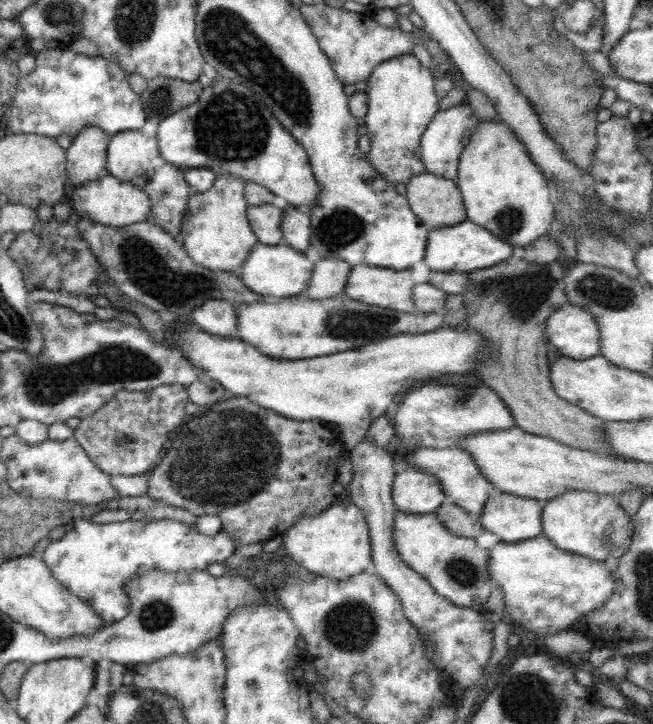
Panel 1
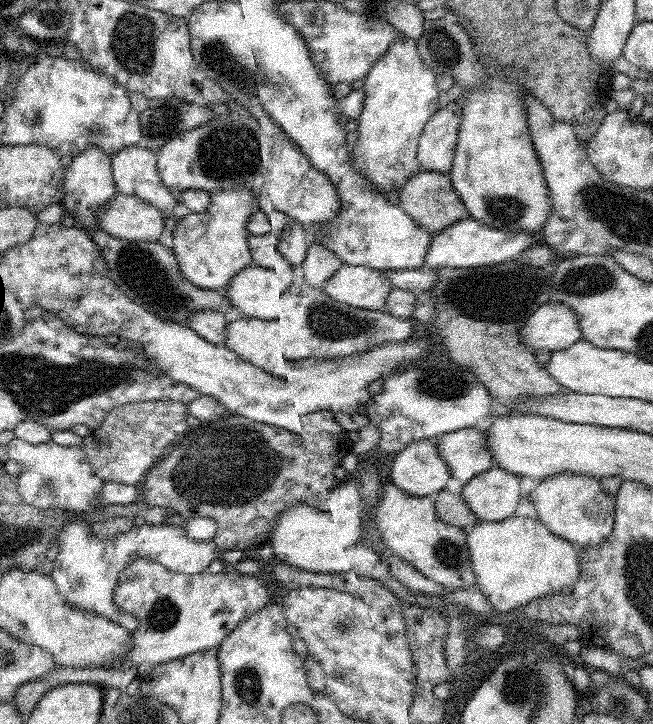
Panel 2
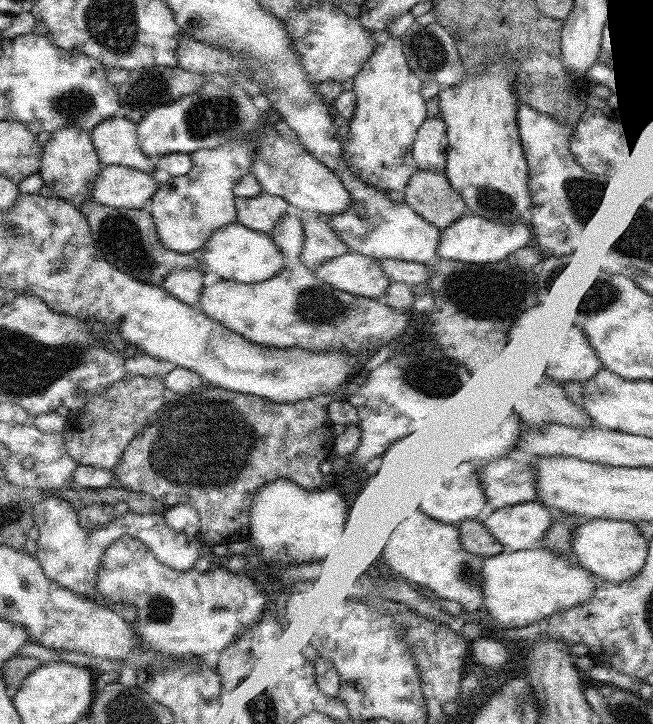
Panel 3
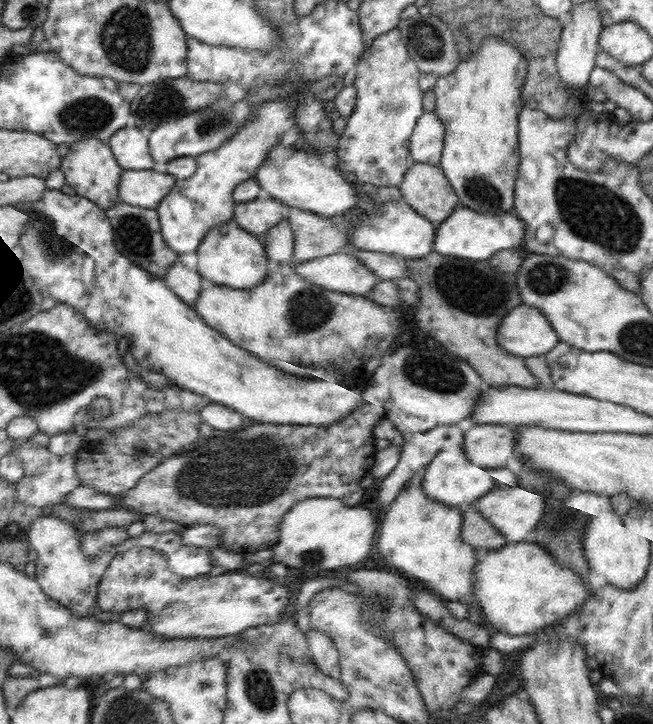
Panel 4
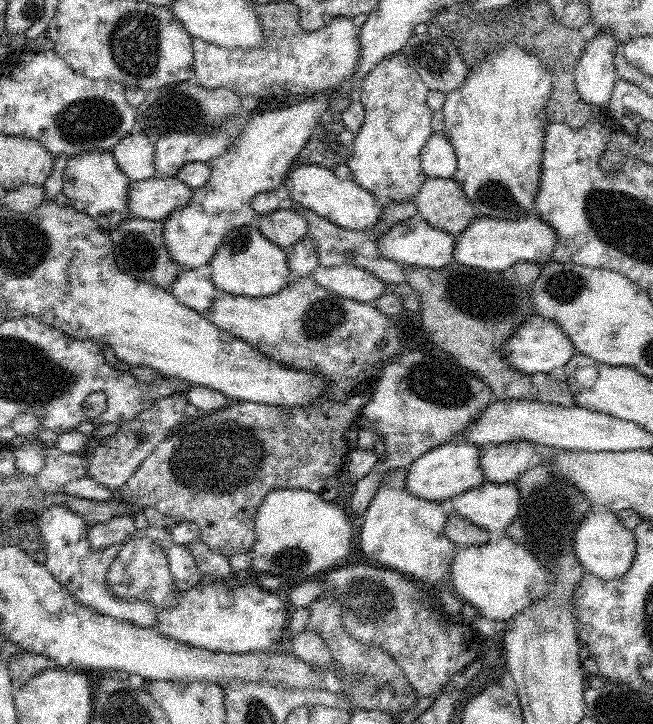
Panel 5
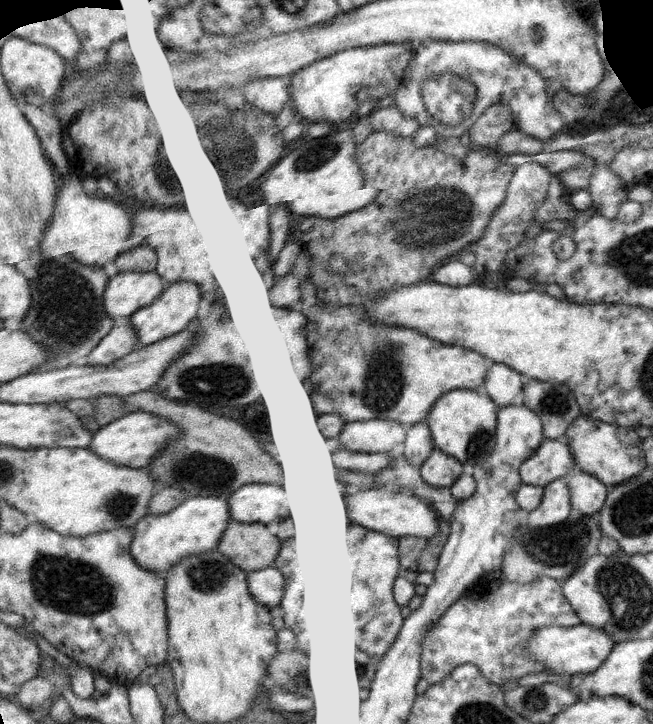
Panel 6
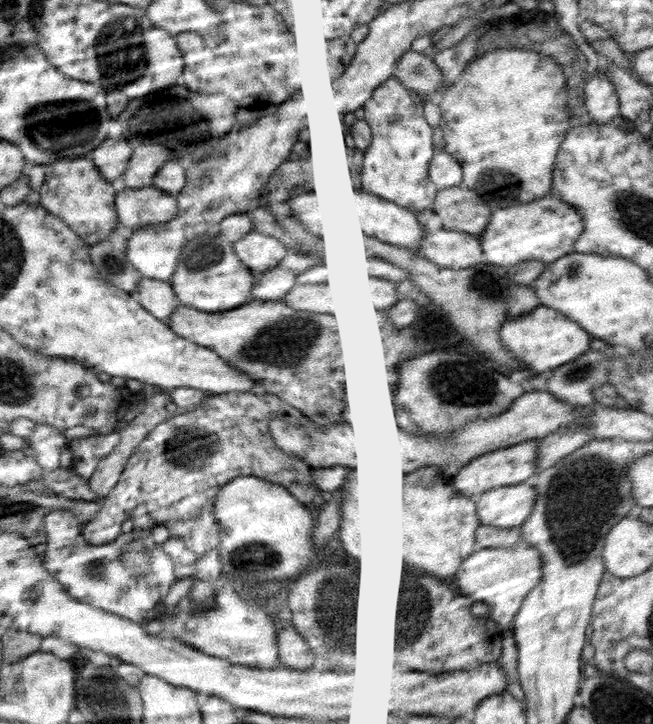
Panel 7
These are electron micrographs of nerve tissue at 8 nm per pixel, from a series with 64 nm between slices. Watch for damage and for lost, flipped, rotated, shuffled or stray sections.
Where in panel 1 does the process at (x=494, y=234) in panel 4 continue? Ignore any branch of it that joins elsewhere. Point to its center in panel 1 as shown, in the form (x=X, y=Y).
(x=459, y=248)

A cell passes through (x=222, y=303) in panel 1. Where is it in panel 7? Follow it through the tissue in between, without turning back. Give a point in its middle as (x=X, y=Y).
(x=158, y=298)

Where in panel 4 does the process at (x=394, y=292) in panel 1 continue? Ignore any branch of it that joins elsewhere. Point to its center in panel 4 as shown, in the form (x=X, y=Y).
(x=343, y=272)

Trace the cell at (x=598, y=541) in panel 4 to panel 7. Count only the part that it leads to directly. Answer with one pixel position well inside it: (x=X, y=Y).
(x=631, y=550)

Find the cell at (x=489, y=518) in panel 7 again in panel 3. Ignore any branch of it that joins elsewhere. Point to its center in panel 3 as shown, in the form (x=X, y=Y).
(x=520, y=528)

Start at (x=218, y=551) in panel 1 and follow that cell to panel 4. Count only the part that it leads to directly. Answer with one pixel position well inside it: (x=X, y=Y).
(x=65, y=574)

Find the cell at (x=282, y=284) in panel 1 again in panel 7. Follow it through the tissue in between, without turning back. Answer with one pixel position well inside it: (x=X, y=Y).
(x=209, y=280)

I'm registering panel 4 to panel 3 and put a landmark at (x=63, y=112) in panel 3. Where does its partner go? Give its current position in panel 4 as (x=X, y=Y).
(x=80, y=122)

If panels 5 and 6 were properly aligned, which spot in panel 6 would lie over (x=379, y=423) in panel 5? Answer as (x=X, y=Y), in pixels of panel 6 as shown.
(x=283, y=311)

